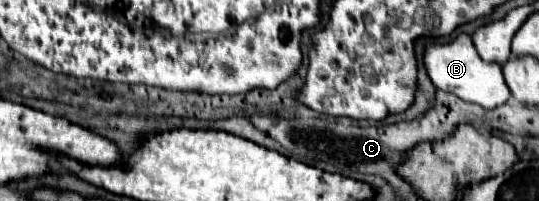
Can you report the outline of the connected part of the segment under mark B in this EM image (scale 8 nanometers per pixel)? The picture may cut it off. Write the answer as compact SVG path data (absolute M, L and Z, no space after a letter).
M460 34L450 44L430 44L424 54L424 64L438 90L456 94L458 98L462 98L466 102L474 102L474 104L480 104L482 108L492 110L496 106L506 104L510 98L508 86L504 84L504 78L502 78L502 66L484 64L484 60L480 60L478 52L474 50L472 38L466 34Z

